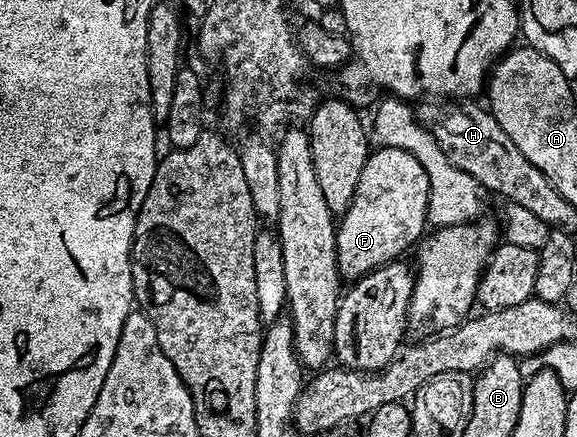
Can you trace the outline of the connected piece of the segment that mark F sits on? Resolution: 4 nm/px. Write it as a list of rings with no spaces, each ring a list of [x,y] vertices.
[[[375,150],[368,155],[357,182],[357,190],[349,206],[338,217],[335,230],[335,265],[344,281],[354,282],[385,266],[390,260],[400,259],[406,248],[414,249],[424,239],[427,222],[429,178],[418,162],[406,152]]]

